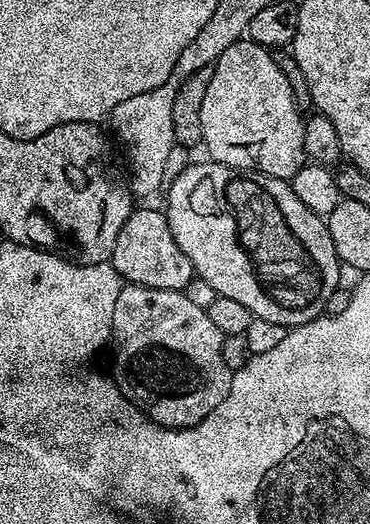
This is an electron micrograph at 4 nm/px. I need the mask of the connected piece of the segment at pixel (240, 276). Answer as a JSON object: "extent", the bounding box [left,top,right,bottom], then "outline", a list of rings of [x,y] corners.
{"extent":[165,159,341,327],"outline":[[[210,159],[202,160],[196,165],[189,166],[188,169],[181,170],[175,178],[172,176],[165,189],[165,194],[167,193],[165,212],[169,231],[173,231],[173,239],[177,239],[177,247],[181,247],[181,251],[185,251],[185,255],[189,255],[189,263],[195,268],[195,276],[205,279],[205,283],[211,284],[216,295],[225,299],[234,299],[236,303],[242,303],[245,307],[249,307],[252,318],[260,317],[269,323],[288,327],[304,325],[315,320],[324,312],[329,295],[333,295],[335,289],[340,288],[341,285],[341,281],[339,281],[341,262],[333,247],[333,239],[329,239],[326,220],[318,217],[313,211],[309,211],[309,207],[305,207],[305,203],[301,203],[301,199],[297,199],[297,195],[293,195],[290,184],[284,178],[234,169]]]}

